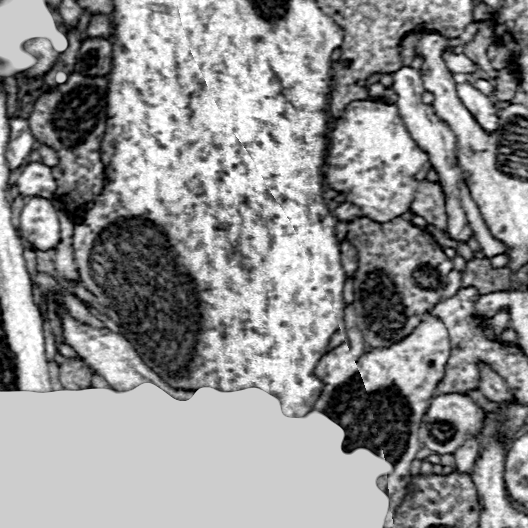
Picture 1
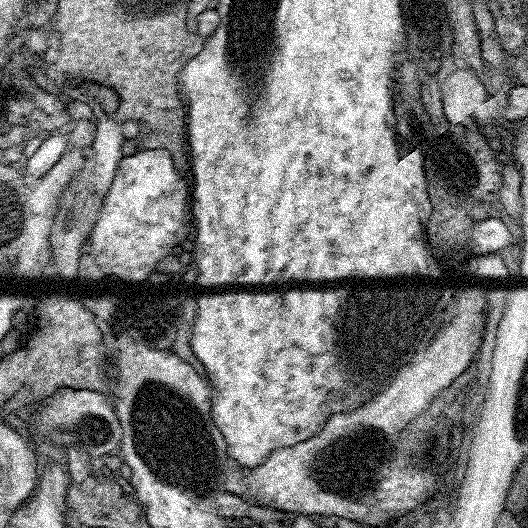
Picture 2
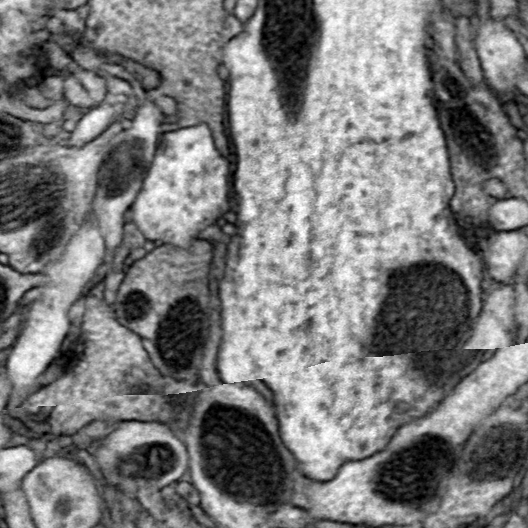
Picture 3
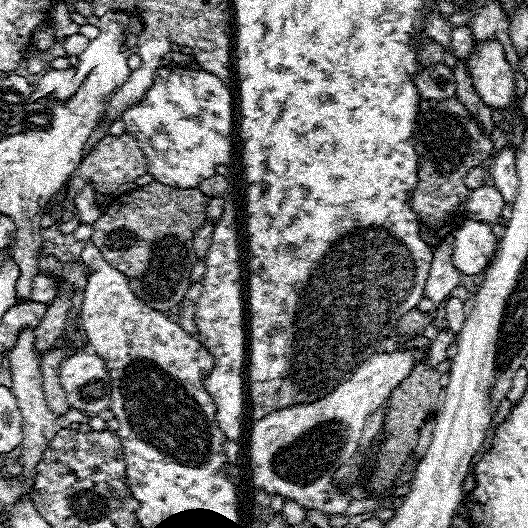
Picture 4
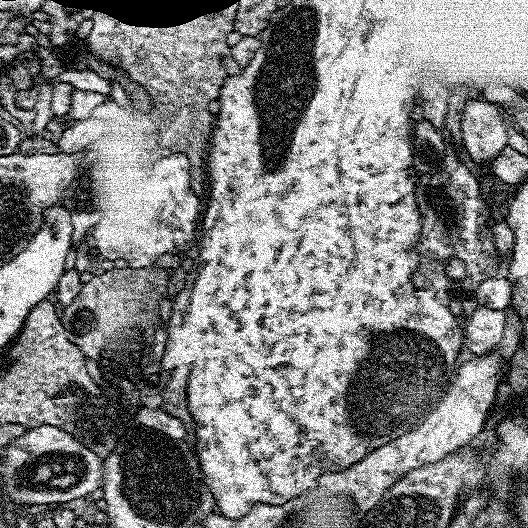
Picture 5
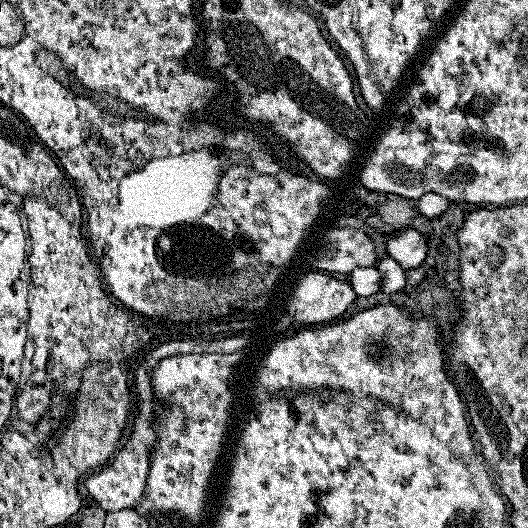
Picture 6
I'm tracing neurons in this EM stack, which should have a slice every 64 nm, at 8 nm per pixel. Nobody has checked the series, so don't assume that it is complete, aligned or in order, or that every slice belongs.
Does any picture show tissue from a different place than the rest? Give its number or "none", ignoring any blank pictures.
6

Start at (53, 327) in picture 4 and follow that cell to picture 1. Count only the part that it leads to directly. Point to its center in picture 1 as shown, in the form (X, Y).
(494, 389)

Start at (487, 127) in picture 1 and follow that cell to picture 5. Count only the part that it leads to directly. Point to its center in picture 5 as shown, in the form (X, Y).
(84, 132)

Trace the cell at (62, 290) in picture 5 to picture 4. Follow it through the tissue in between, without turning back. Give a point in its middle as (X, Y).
(173, 460)

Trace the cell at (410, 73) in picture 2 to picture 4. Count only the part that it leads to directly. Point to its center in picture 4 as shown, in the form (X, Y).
(433, 53)

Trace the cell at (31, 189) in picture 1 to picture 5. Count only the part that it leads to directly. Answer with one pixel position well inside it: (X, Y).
(494, 292)

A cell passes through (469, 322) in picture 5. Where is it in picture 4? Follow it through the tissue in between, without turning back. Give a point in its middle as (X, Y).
(475, 247)

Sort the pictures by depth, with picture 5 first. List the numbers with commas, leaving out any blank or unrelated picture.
5, 3, 2, 1, 4

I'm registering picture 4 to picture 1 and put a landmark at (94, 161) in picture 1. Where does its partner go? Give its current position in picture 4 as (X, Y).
(424, 176)

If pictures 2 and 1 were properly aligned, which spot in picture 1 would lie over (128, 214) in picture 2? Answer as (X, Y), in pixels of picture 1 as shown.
(390, 158)

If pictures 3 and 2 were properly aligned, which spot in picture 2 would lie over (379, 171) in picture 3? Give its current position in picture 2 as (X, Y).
(337, 208)

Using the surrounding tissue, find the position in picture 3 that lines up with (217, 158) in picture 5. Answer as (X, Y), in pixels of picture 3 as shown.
(237, 119)

